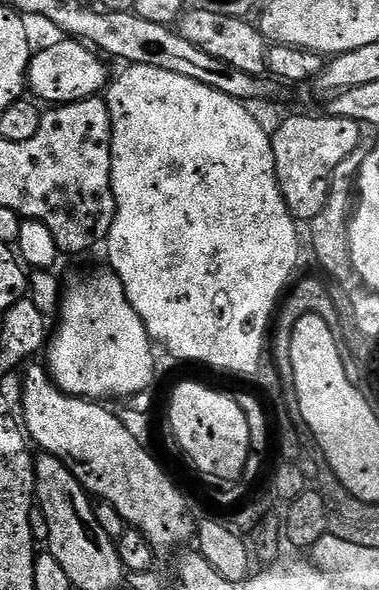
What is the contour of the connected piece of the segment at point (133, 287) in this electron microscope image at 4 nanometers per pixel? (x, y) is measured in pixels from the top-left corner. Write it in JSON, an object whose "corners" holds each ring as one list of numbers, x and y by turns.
{"corners":[[131,64,125,70,127,72,113,77,104,92,110,111,110,181,116,202,114,221,104,241,106,256,110,259,109,267,120,278,128,294,128,302,132,302,136,314,140,314,155,345,163,344,178,360,195,360,210,368,223,368,238,376,250,376,262,364,262,347,265,344,267,347,272,317,298,264,299,225,288,210,278,185,271,133,262,129,261,122,246,109,249,107,243,101,228,98,228,94,220,94,220,90,204,86,204,82,192,82,192,78,183,78,181,74,171,74,169,70,156,70,156,66,143,64]]}

